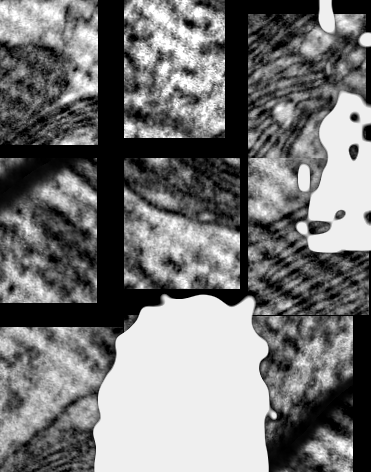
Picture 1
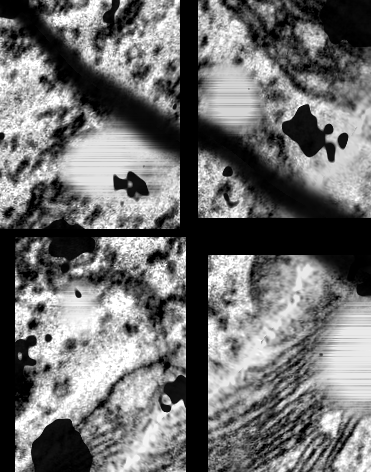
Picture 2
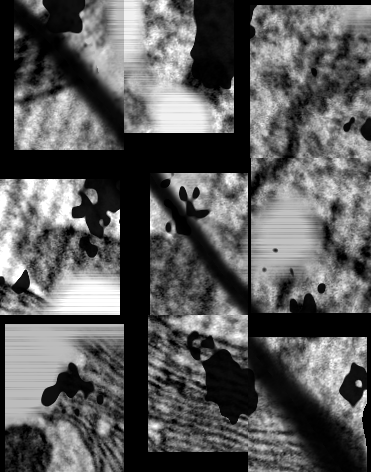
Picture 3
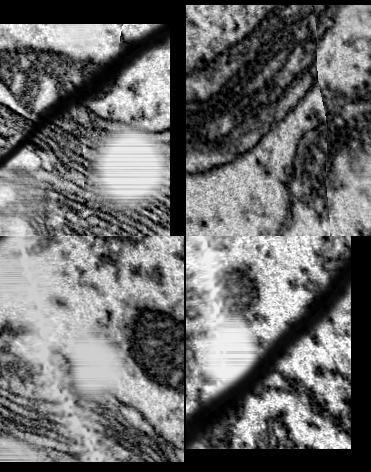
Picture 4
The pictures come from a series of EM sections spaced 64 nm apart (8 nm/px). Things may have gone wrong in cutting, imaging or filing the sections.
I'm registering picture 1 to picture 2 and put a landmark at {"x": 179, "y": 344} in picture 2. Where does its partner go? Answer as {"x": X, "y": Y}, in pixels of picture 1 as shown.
{"x": 252, "y": 196}

